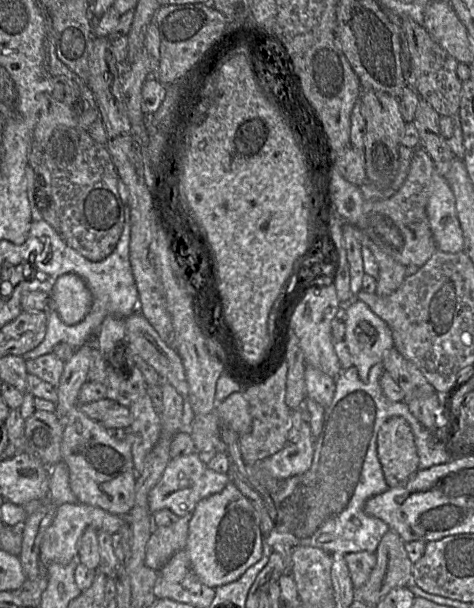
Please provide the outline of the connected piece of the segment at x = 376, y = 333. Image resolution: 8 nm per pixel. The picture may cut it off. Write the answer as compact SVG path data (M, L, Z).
M356 299L344 306L344 343L351 355L359 378L368 381L372 366L382 363L385 352L394 348L388 325L363 302Z

